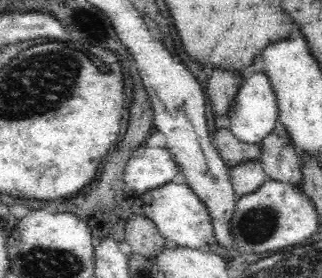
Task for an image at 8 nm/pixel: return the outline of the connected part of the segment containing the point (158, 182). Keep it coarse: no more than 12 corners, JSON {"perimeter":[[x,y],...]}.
{"perimeter":[[143,144],[124,172],[141,196],[172,182],[179,168],[169,150]]}

